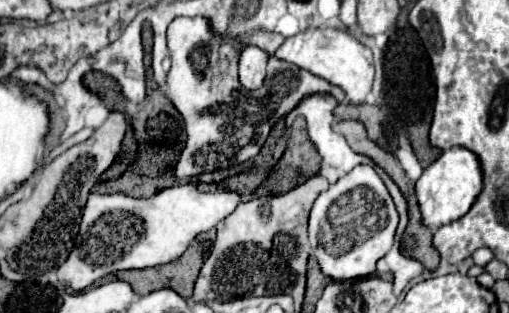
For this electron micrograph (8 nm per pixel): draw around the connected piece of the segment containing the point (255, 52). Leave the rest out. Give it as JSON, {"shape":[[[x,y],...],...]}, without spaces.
{"shape":[[[245,46],[239,54],[239,78],[245,88],[262,86],[269,54],[257,46]]]}

